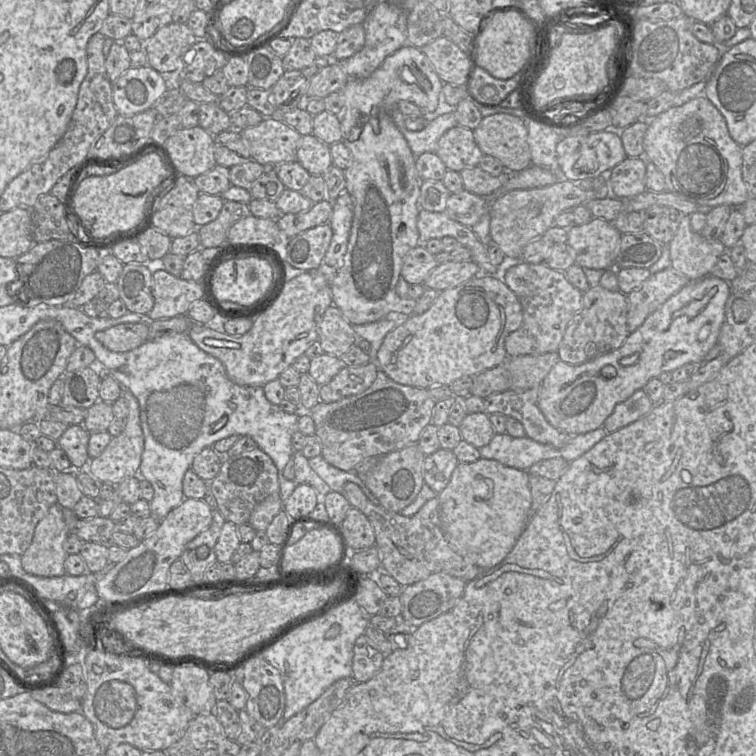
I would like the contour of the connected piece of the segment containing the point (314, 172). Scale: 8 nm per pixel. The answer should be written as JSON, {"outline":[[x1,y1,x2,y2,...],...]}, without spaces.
{"outline":[[313,134,302,136,297,149,296,161,312,176,323,176,333,165,330,145]]}

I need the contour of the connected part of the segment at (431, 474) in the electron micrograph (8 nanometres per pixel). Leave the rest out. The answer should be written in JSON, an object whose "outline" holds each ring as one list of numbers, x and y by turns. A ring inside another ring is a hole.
{"outline":[[439,448,425,456,423,464,423,480,433,491,439,494,449,483,451,474,458,464,452,450]]}

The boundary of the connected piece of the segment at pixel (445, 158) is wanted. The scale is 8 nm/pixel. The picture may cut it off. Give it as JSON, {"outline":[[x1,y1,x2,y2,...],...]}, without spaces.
{"outline":[[455,126,441,136,436,154,448,170,456,172,478,166,484,155,475,142,473,130,462,126]]}

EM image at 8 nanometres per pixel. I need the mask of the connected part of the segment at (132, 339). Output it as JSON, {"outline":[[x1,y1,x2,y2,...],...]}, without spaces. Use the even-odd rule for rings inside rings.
{"outline":[[148,321,120,323,96,332,95,337,111,351,130,351,149,339]]}

